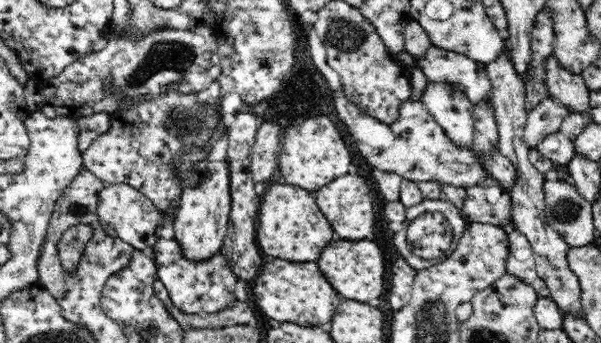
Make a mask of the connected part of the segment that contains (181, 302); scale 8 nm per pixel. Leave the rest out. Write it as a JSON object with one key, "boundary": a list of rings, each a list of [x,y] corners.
{"boundary":[[[162,237],[154,244],[153,249],[157,278],[165,285],[175,308],[185,314],[213,314],[233,306],[238,277],[221,252],[217,252],[211,259],[189,260],[183,257],[182,246],[174,238],[167,240]]]}

